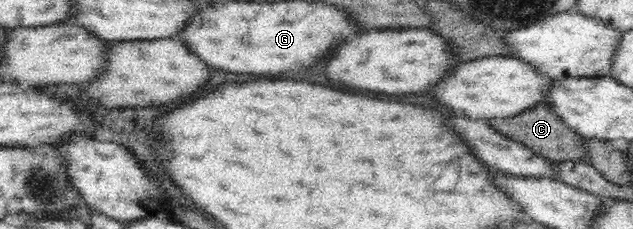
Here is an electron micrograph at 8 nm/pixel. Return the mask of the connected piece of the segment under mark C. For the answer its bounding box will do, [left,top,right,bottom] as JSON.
[490,104,589,163]

